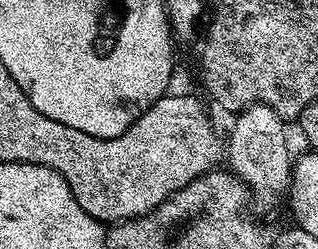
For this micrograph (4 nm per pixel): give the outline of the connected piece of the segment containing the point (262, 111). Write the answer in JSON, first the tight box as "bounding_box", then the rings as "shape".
{"bounding_box":[227,104,291,204],"shape":[[[253,104],[236,113],[233,129],[227,132],[227,168],[239,177],[254,197],[273,204],[291,184],[291,153],[283,140],[284,123],[266,104]]]}

